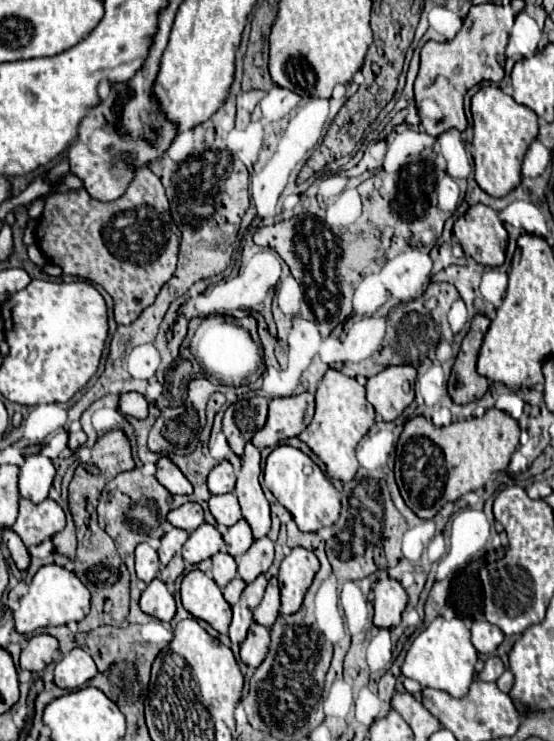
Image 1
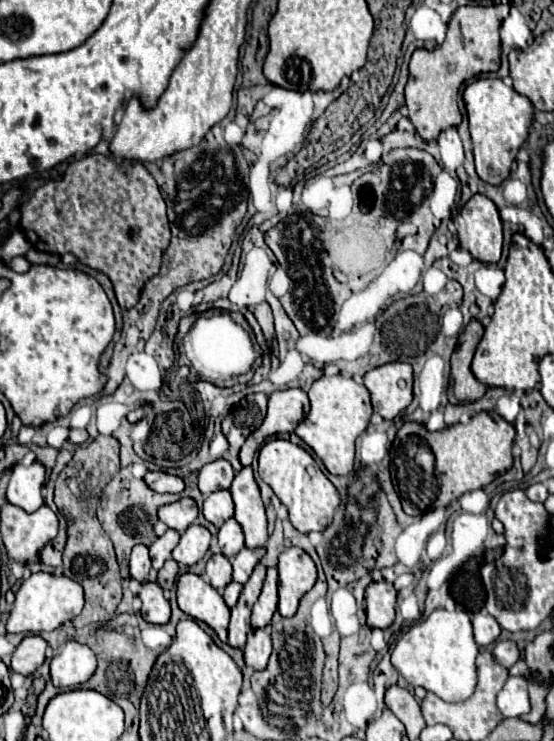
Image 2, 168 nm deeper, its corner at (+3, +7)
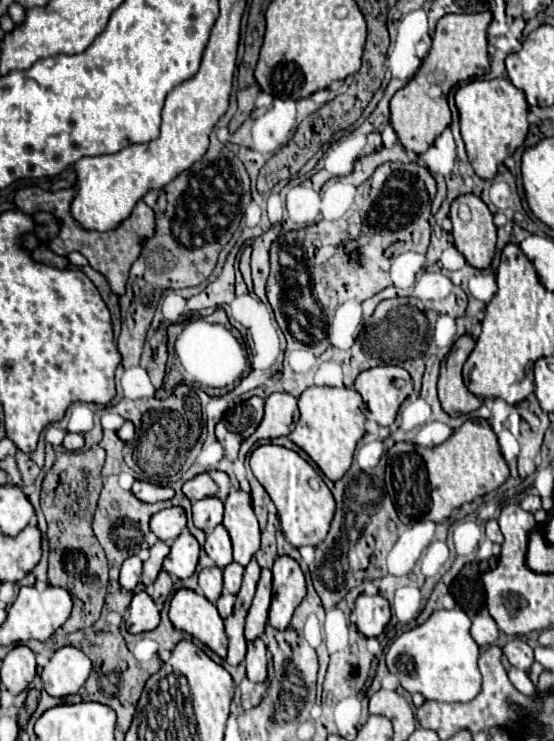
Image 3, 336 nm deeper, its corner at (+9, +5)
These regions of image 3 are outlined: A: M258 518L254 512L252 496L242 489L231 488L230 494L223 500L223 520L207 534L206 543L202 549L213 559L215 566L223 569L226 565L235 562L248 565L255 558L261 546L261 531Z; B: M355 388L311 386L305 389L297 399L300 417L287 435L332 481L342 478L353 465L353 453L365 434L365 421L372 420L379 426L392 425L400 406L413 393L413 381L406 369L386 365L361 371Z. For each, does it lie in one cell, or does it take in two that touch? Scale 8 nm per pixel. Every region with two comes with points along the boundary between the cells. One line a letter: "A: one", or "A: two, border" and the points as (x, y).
A: two, border (221, 524), (229, 535), (233, 561)
B: two, border (356, 389), (365, 405), (365, 416), (367, 418)

